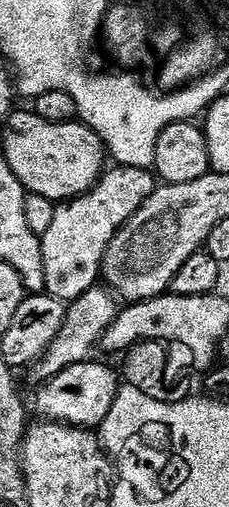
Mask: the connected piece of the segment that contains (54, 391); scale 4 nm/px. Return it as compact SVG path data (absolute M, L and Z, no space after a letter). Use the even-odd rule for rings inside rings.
M89 359L66 367L49 381L43 382L36 393L36 409L44 419L59 419L64 423L75 423L80 427L99 427L104 424L110 407L118 395L121 378L108 365L99 365L95 359ZM117 377L117 378L116 378Z

